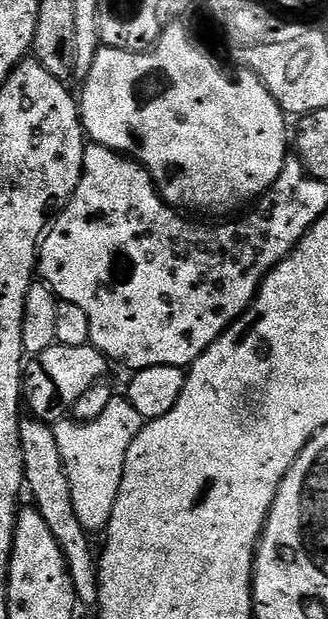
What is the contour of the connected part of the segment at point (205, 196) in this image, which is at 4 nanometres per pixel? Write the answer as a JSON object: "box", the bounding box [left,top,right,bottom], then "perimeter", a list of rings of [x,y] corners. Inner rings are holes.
{"box":[80,23,288,212],"perimeter":[[[167,23],[162,29],[162,36],[149,52],[125,52],[105,46],[99,48],[96,62],[92,62],[92,70],[84,78],[86,84],[80,92],[80,115],[85,135],[95,144],[111,148],[138,161],[149,172],[158,187],[158,193],[167,204],[179,209],[194,212],[234,212],[241,204],[257,201],[266,195],[276,178],[284,170],[284,162],[288,158],[286,152],[286,123],[288,117],[282,107],[274,101],[272,94],[262,84],[261,80],[251,79],[251,84],[237,84],[222,73],[222,68],[190,37],[190,32],[182,24]]]}

